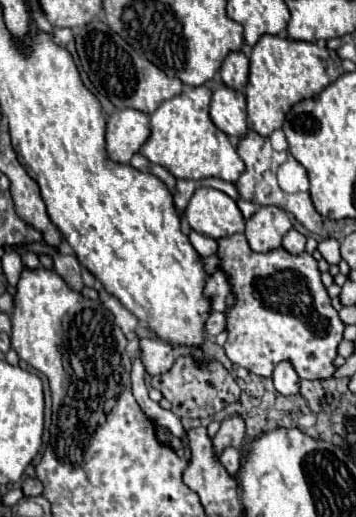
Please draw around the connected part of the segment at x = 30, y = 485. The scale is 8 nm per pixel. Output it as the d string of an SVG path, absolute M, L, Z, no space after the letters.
M27 477L25 481L23 481L23 495L25 497L35 497L35 495L39 495L41 491L43 491L43 487L41 487L41 483L35 479L35 477Z

